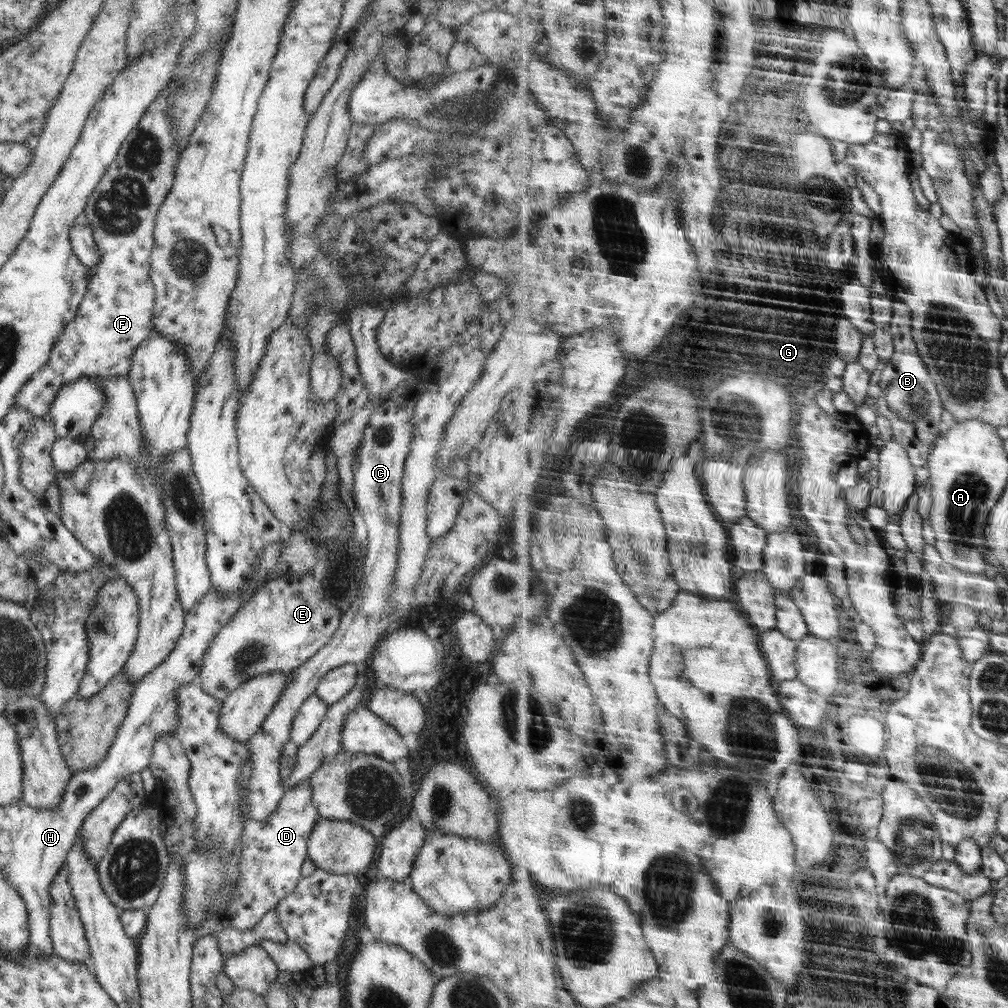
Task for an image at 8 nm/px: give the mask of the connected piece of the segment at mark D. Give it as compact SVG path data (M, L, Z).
M309 779L303 780L294 788L284 792L276 810L264 821L260 822L247 817L244 821L242 836L240 837L241 848L239 854L239 878L238 887L233 890L231 899L227 904L225 914L228 915L231 927L241 931L248 931L260 922L263 914L276 908L276 905L296 888L301 879L301 868L307 859L307 840L312 832L314 823L319 820L319 812L311 801L312 789Z

